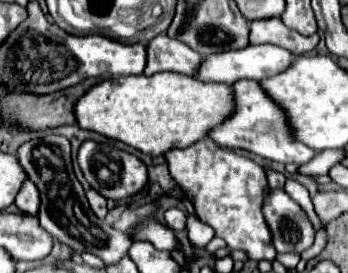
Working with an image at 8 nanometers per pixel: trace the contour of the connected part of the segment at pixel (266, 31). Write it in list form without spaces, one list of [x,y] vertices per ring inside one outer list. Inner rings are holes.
[[[280,16],[266,20],[260,18],[250,22],[250,44],[276,44],[286,50],[292,50],[294,54],[302,54],[318,44],[318,34],[302,36],[296,30],[284,26],[280,22]]]

